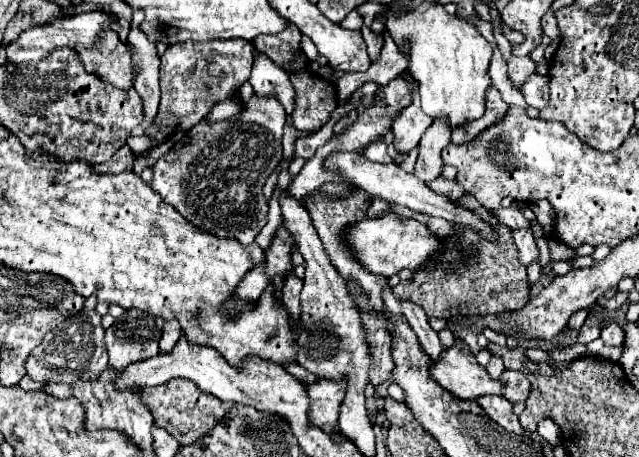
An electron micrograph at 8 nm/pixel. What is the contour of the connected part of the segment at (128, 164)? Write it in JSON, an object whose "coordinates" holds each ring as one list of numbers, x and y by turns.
{"coordinates":[[124,144,124,146,116,152,116,156,112,156,112,158,110,158,108,162,104,162,104,164,94,164,92,170,102,172,102,174,106,174,106,172,118,174,118,172,132,170,132,166,134,166,134,152,130,150,128,144]]}

